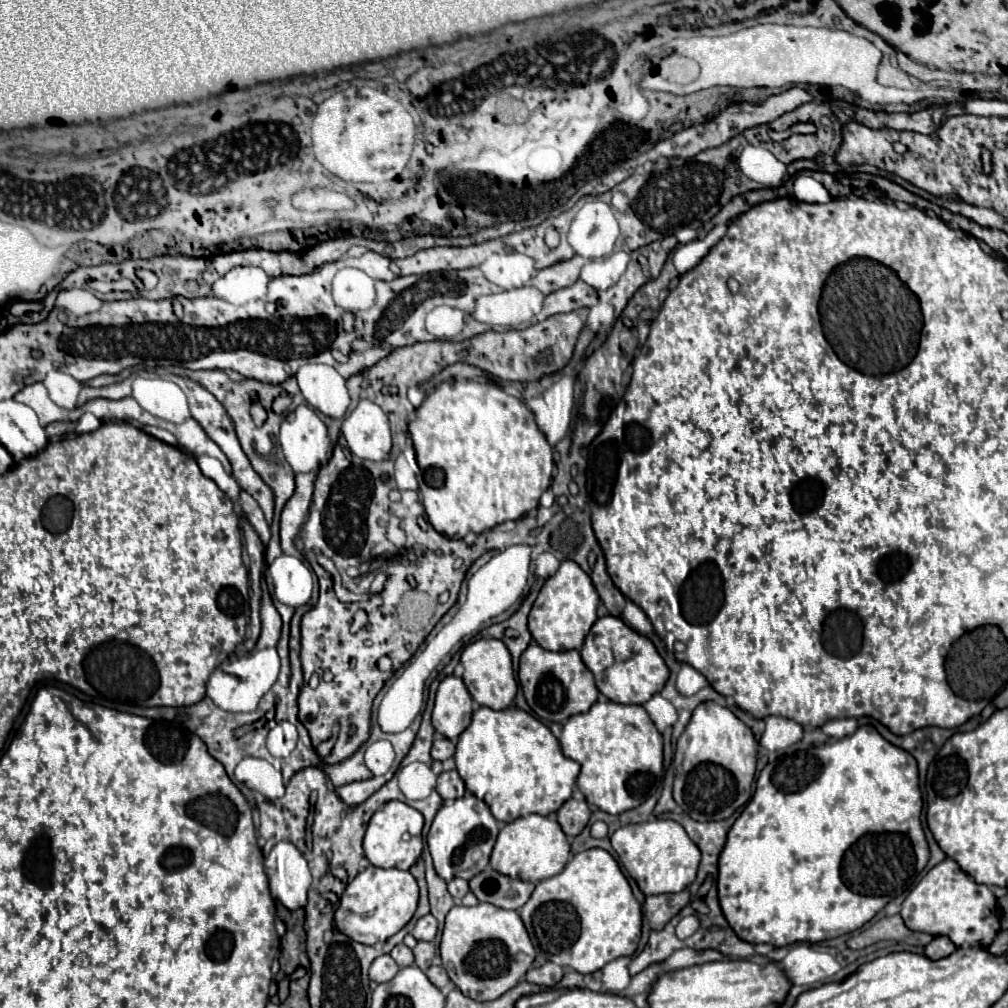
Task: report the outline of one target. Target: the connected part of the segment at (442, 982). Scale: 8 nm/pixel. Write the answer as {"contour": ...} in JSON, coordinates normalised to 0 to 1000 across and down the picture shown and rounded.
{"contour":[[[429,957],[425,963],[423,963],[423,969],[435,979],[435,981],[444,981],[444,977],[446,977],[446,971],[444,971],[444,967],[442,967],[442,963],[440,963],[440,959],[435,959],[435,957]]]}

